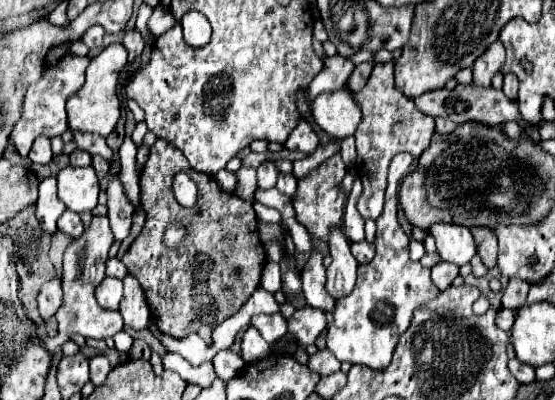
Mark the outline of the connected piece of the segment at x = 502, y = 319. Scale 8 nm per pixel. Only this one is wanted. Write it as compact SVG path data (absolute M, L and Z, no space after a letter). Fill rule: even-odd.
M501 308L499 314L497 314L497 326L499 326L501 330L509 332L511 326L513 326L513 322L515 322L515 312L513 312L513 310L505 310L505 308Z

